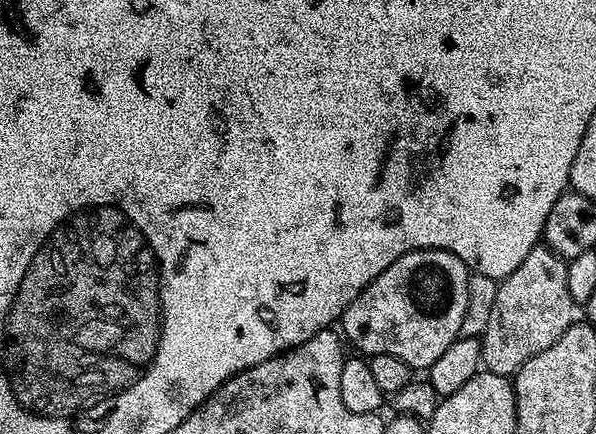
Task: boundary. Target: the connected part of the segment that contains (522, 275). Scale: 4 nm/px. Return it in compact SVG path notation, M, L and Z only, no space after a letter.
M544 245L527 253L527 261L505 279L496 284L493 304L489 307L489 320L485 335L480 336L481 362L488 370L506 377L516 376L517 370L535 353L551 349L563 333L579 319L579 304L567 289L568 262Z

